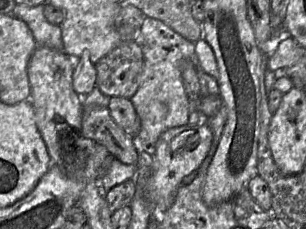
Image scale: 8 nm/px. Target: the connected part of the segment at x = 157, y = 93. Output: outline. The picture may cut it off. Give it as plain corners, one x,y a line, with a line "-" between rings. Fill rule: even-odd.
145,16
134,42
141,47
144,64
141,83
136,93
130,98
141,121
140,131
132,136
138,151
144,150
154,158
160,135
170,128
188,123
191,106
182,80
183,63
190,62
196,67
200,83
205,85
209,94
219,94
219,85
216,78
201,69
195,55
195,42
187,40
164,22

